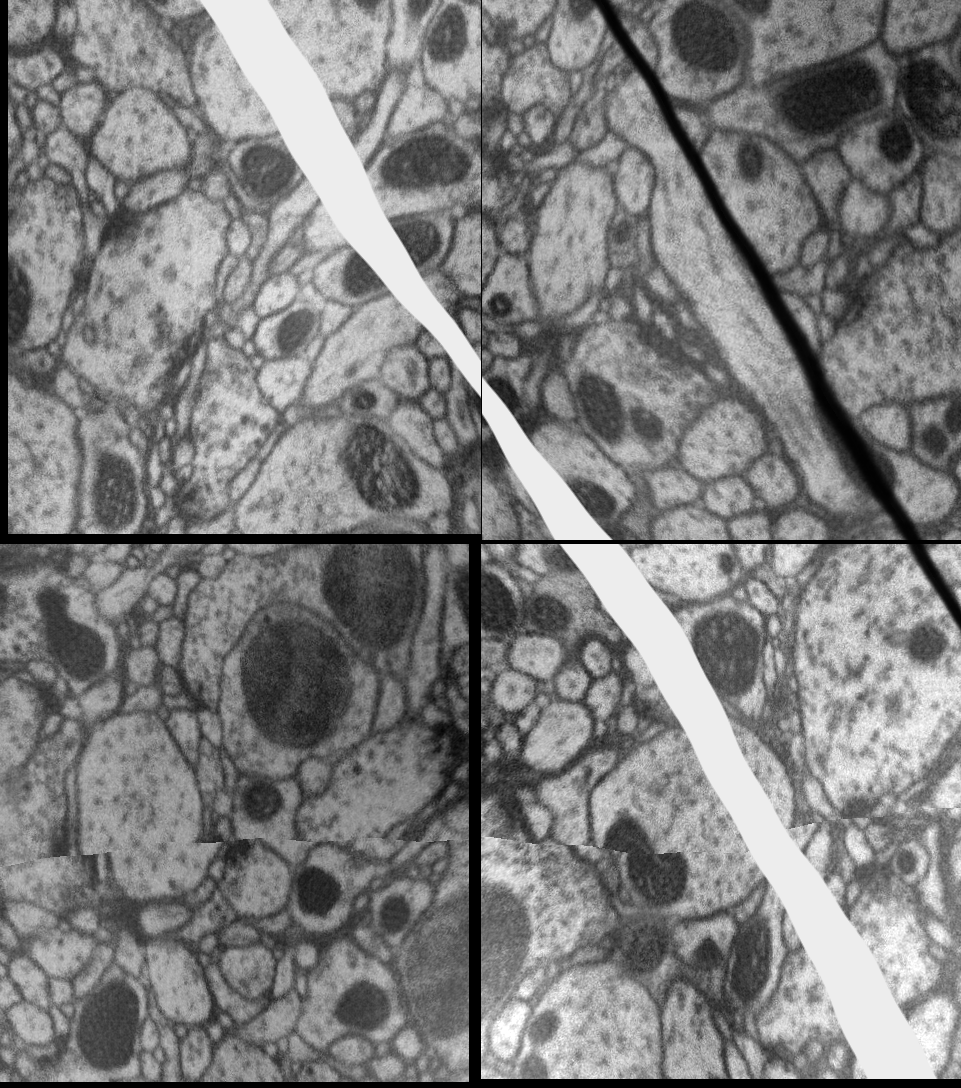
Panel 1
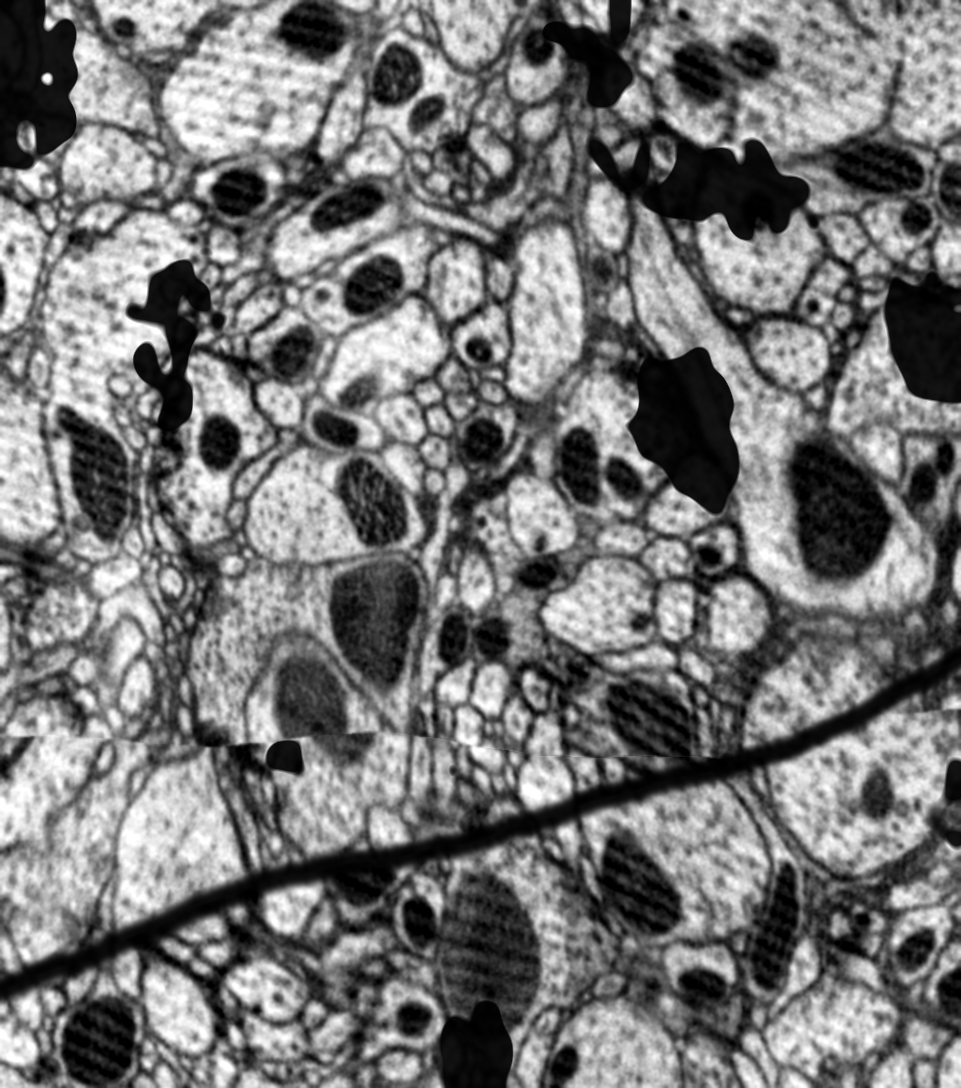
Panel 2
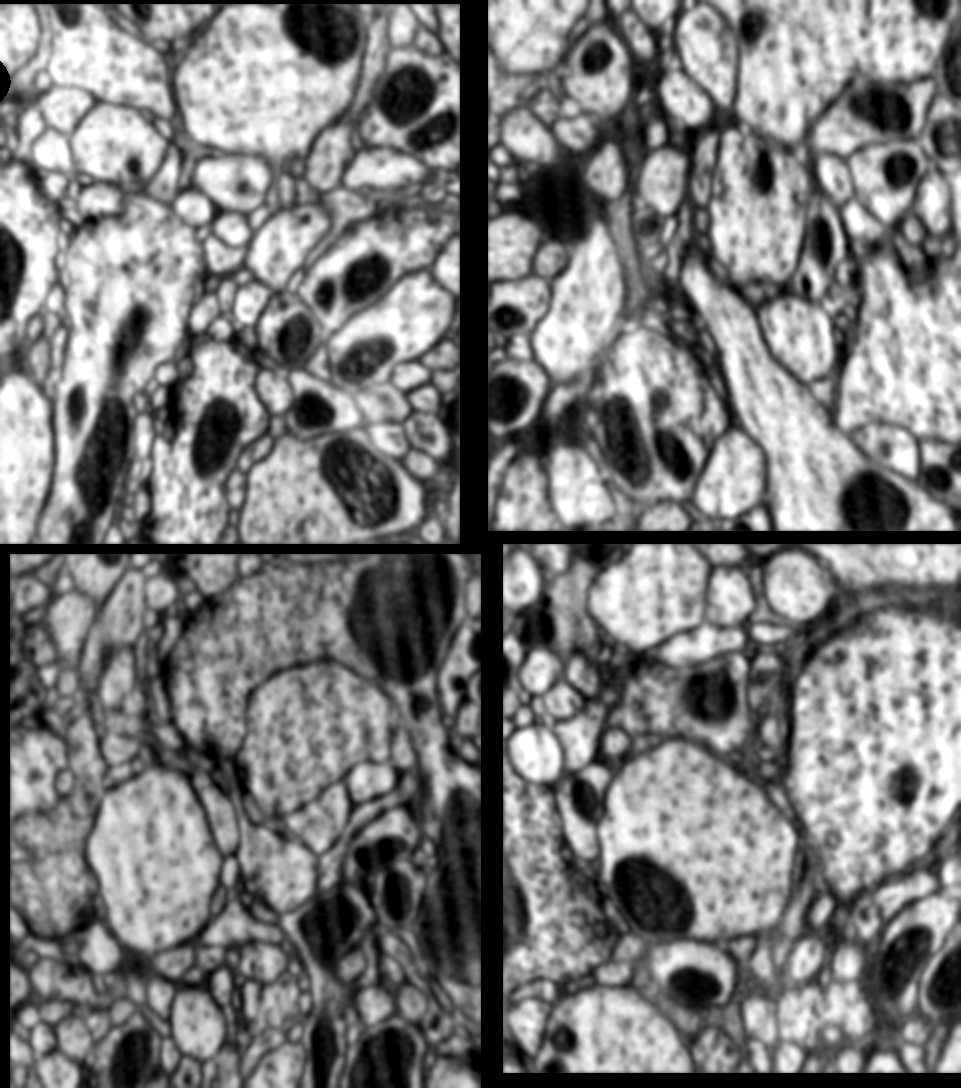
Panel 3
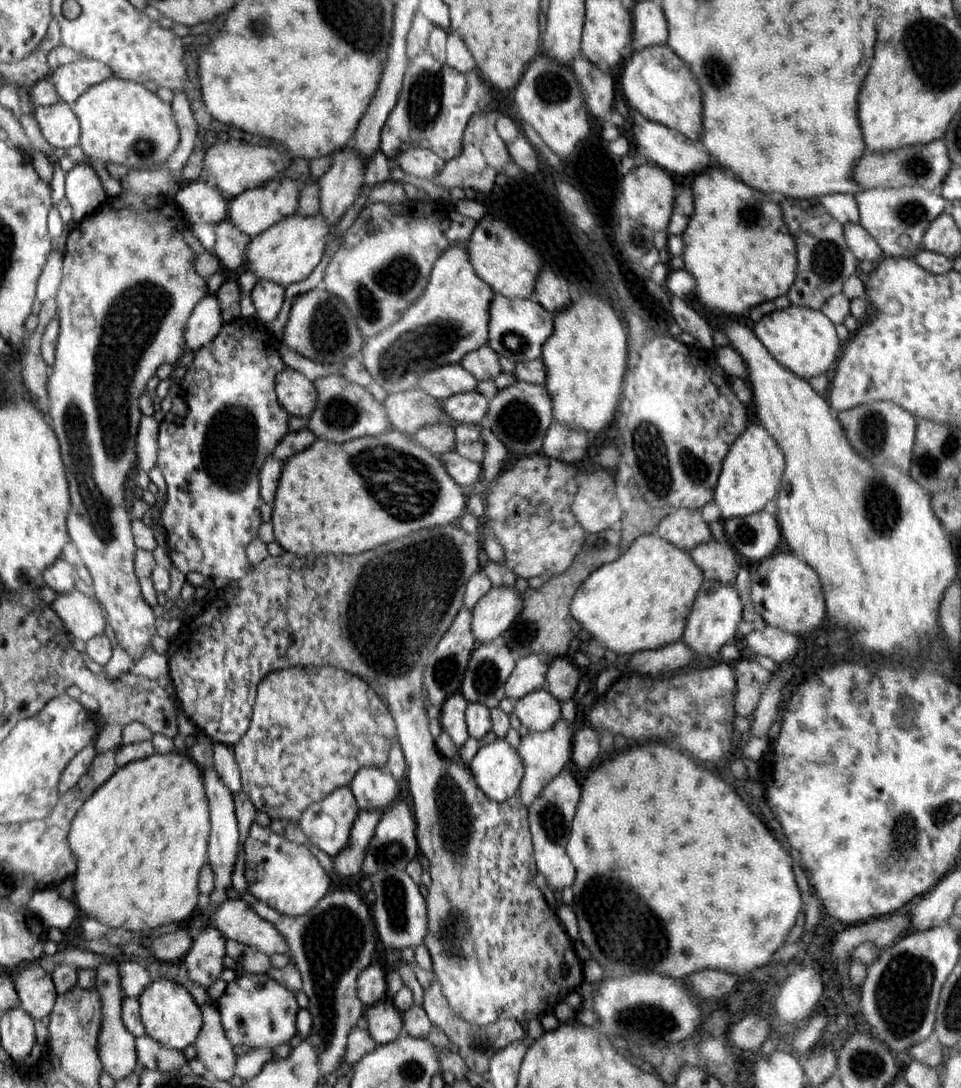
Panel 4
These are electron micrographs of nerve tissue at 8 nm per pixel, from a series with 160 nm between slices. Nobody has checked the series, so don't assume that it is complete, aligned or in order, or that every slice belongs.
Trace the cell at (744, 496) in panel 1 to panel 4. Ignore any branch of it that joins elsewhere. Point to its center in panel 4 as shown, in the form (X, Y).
(717, 561)

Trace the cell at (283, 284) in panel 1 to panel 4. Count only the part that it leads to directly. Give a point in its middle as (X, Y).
(269, 297)

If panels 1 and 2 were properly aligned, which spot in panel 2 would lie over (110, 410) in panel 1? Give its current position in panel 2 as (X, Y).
(89, 389)

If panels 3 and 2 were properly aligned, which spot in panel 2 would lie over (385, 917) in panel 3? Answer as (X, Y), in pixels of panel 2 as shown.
(405, 957)

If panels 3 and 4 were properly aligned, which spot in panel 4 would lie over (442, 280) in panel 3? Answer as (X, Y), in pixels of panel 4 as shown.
(474, 282)

